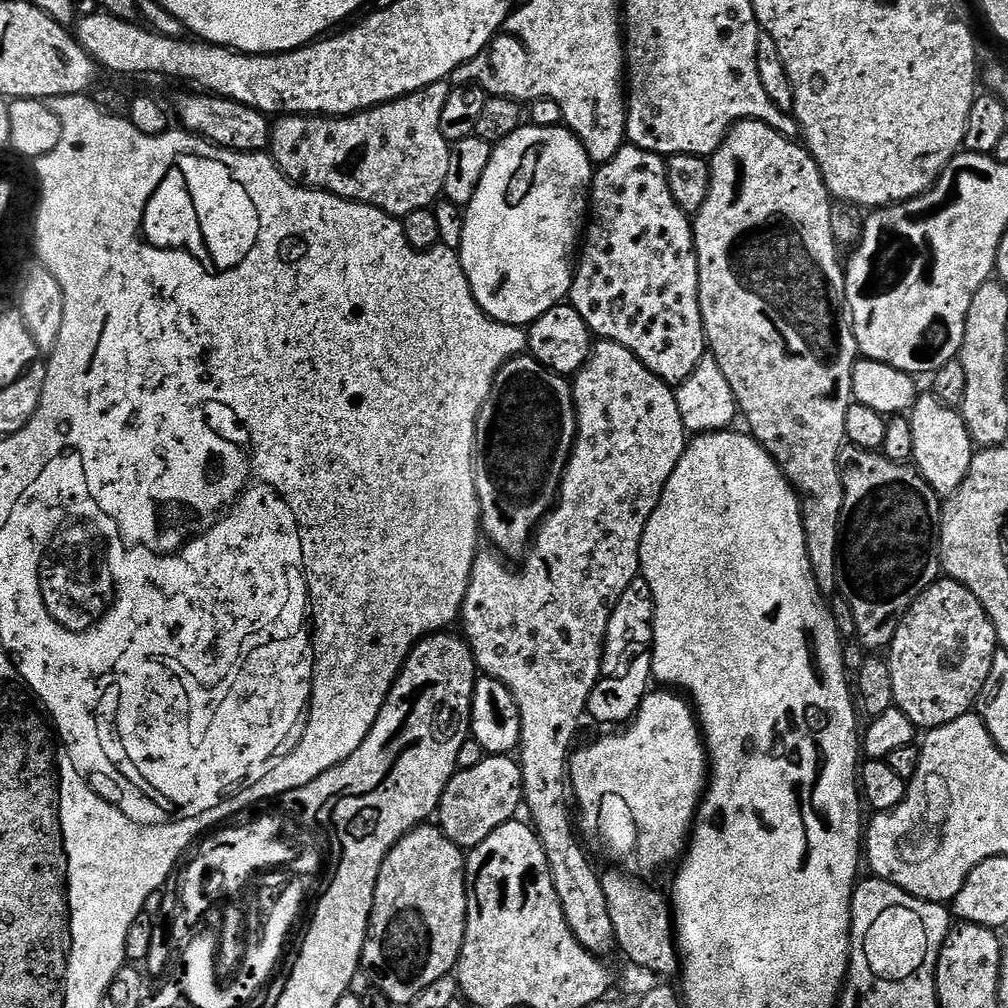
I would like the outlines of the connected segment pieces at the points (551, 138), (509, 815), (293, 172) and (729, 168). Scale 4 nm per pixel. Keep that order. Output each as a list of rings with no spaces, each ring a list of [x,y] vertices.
[[[521,126],[517,132],[510,134],[501,144],[492,149],[490,166],[486,166],[486,174],[482,174],[482,182],[478,182],[478,191],[474,198],[464,209],[464,229],[462,230],[462,242],[458,249],[458,255],[462,262],[462,270],[466,270],[466,278],[470,282],[470,290],[478,302],[478,306],[492,320],[503,324],[515,324],[517,326],[531,326],[546,310],[561,303],[572,289],[572,277],[574,275],[574,257],[582,244],[582,233],[586,228],[586,217],[590,212],[590,189],[594,165],[589,158],[584,145],[567,127],[557,126],[551,128],[538,128],[535,126]]]
[[[485,755],[478,766],[470,770],[458,770],[450,778],[446,790],[440,799],[438,809],[438,827],[462,850],[477,848],[498,826],[517,819],[524,799],[524,779],[519,763],[511,755]]]
[[[448,82],[431,84],[417,92],[411,92],[409,96],[403,96],[392,100],[389,104],[379,104],[376,108],[367,108],[365,112],[355,112],[352,116],[310,116],[307,114],[288,114],[277,119],[272,125],[272,142],[270,155],[276,161],[276,165],[284,171],[289,180],[321,192],[329,192],[335,196],[341,196],[344,200],[356,200],[360,204],[369,204],[383,212],[389,212],[391,216],[403,218],[414,210],[432,208],[441,199],[444,183],[446,182],[446,169],[450,167],[450,142],[442,134],[440,123],[442,122],[442,106],[446,106],[446,98],[450,98],[453,85]]]
[[[739,120],[726,134],[722,146],[710,157],[712,173],[710,174],[710,194],[706,194],[706,202],[702,202],[702,210],[692,220],[692,237],[698,258],[698,290],[700,291],[700,309],[704,323],[704,338],[710,355],[716,359],[722,374],[726,374],[726,382],[730,382],[730,390],[734,390],[736,405],[740,408],[740,416],[745,420],[747,431],[774,458],[774,462],[784,472],[789,484],[796,489],[802,503],[800,513],[806,534],[806,554],[810,554],[810,566],[814,570],[814,582],[818,582],[818,590],[825,598],[837,595],[836,579],[838,578],[838,550],[840,549],[840,519],[842,518],[842,502],[844,501],[844,480],[840,476],[840,452],[846,446],[846,410],[854,402],[852,394],[852,368],[858,359],[856,335],[848,315],[848,299],[846,298],[846,282],[842,256],[838,245],[834,242],[834,234],[830,234],[830,210],[834,200],[824,184],[822,174],[814,162],[807,147],[797,141],[787,140],[770,126],[760,120]]]

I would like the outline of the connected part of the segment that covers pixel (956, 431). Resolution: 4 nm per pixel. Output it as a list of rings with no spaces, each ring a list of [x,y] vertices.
[[[920,394],[910,409],[910,419],[914,430],[914,454],[911,463],[937,496],[953,496],[958,486],[962,486],[974,455],[974,445],[963,416],[957,409],[938,402],[936,396]]]

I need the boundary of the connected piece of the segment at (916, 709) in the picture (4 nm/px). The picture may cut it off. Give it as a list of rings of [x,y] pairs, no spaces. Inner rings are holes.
[[[947,578],[937,580],[912,603],[910,610],[897,624],[886,652],[895,707],[910,718],[917,730],[931,730],[946,726],[946,722],[954,722],[954,718],[962,718],[975,709],[982,686],[986,686],[986,678],[992,673],[997,651],[996,631],[986,610],[982,610],[982,602],[978,602],[978,598],[974,598],[974,594],[958,582]]]

